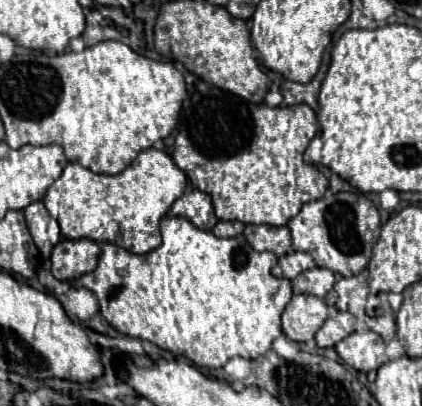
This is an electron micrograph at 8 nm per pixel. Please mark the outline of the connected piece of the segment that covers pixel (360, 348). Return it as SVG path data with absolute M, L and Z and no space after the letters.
M369 329L347 335L343 341L335 345L335 351L339 353L345 365L357 371L379 369L383 363L389 361L389 357L385 355L383 339Z

